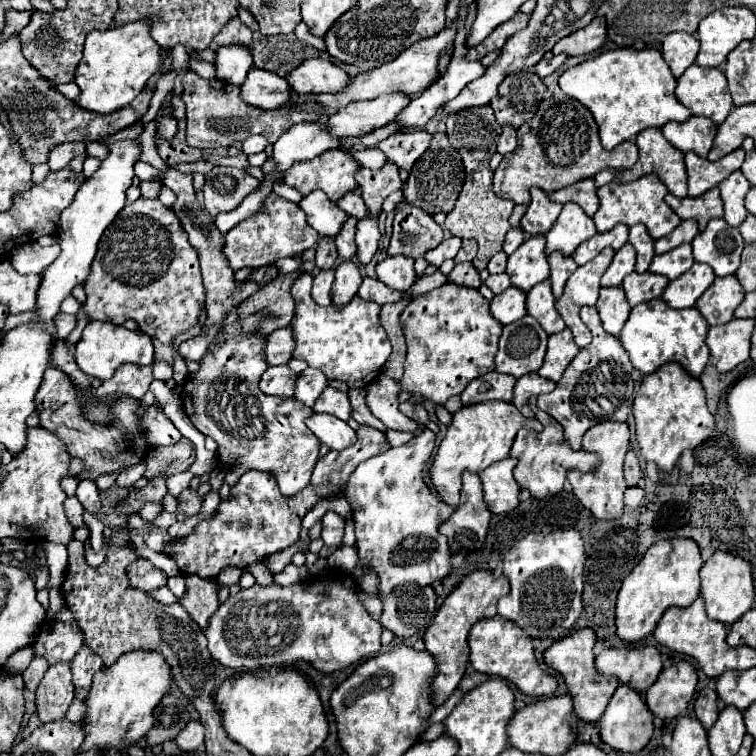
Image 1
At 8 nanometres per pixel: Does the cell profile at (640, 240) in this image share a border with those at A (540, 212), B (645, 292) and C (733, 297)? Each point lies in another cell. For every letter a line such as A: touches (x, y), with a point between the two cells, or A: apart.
A: apart
B: touches (641, 272)
C: apart

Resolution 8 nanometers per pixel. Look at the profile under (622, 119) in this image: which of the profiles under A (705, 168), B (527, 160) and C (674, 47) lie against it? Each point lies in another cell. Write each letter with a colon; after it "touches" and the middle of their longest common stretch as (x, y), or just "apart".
A: apart
B: touches (593, 120)
C: touches (667, 65)

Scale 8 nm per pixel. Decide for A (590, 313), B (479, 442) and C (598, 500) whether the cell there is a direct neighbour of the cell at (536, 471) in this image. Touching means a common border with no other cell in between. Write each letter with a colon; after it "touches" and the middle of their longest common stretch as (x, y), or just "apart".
A: touches (557, 422)
B: touches (528, 429)
C: touches (584, 470)

